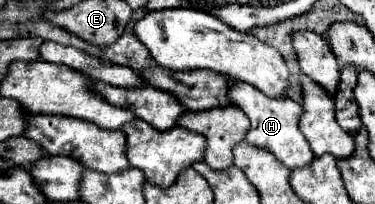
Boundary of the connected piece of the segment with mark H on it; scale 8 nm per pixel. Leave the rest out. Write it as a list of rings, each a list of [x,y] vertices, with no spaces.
[[[228,81],[232,91],[228,95],[232,95],[232,105],[240,107],[246,117],[250,119],[250,131],[246,135],[246,141],[258,147],[266,147],[270,149],[288,169],[296,169],[296,167],[304,167],[312,161],[312,149],[308,147],[308,141],[304,139],[304,135],[300,133],[298,127],[298,119],[300,119],[300,105],[288,97],[268,97],[262,91],[256,91],[256,87],[248,85],[248,83],[236,83],[236,81]]]

